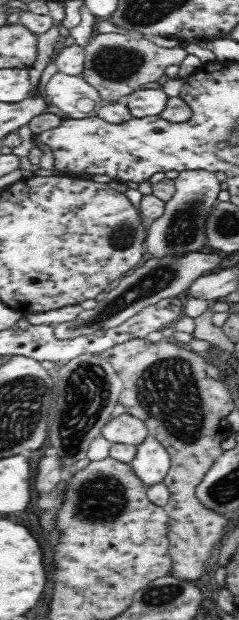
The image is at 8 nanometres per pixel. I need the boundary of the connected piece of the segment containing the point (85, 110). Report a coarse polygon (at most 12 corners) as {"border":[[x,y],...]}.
{"border":[[51,76],[46,91],[68,119],[108,103],[81,76]]}

